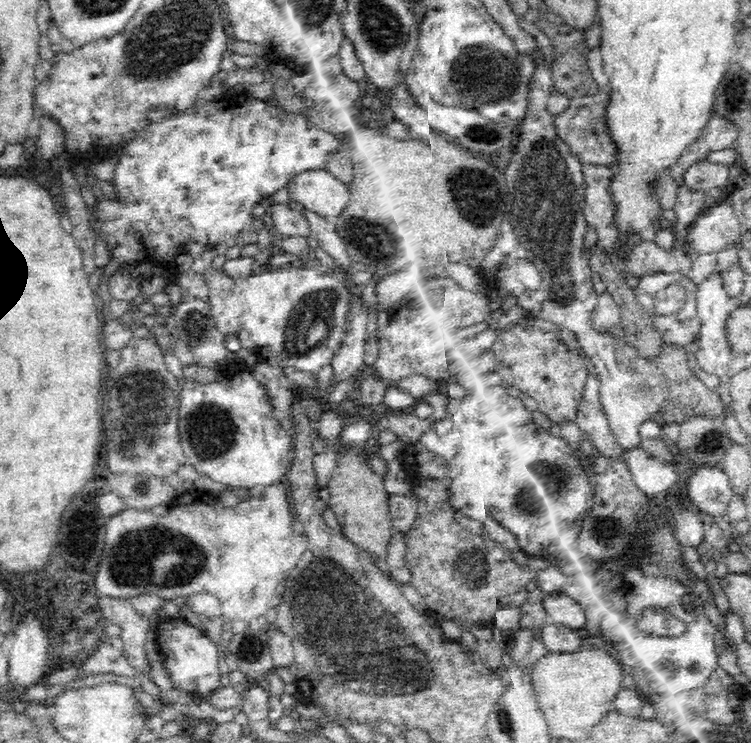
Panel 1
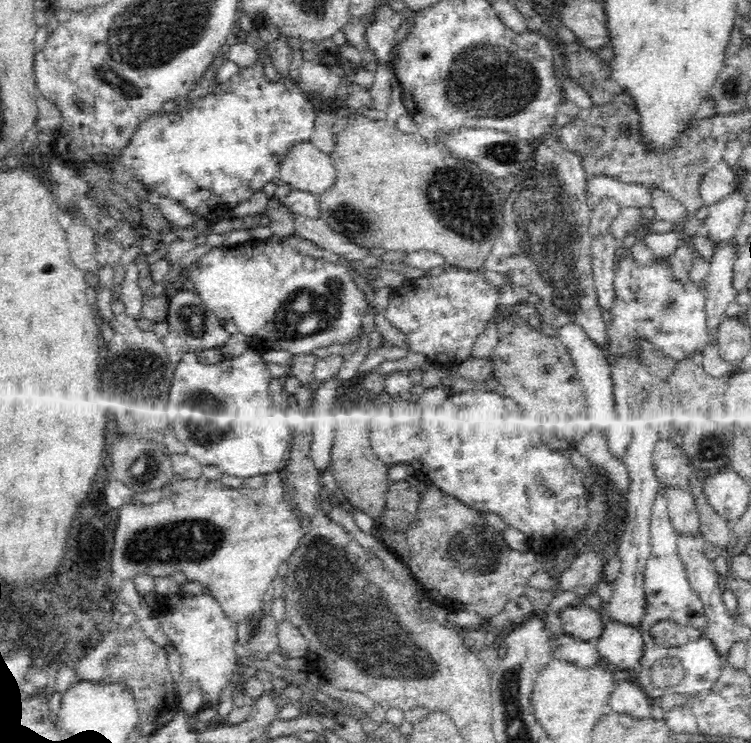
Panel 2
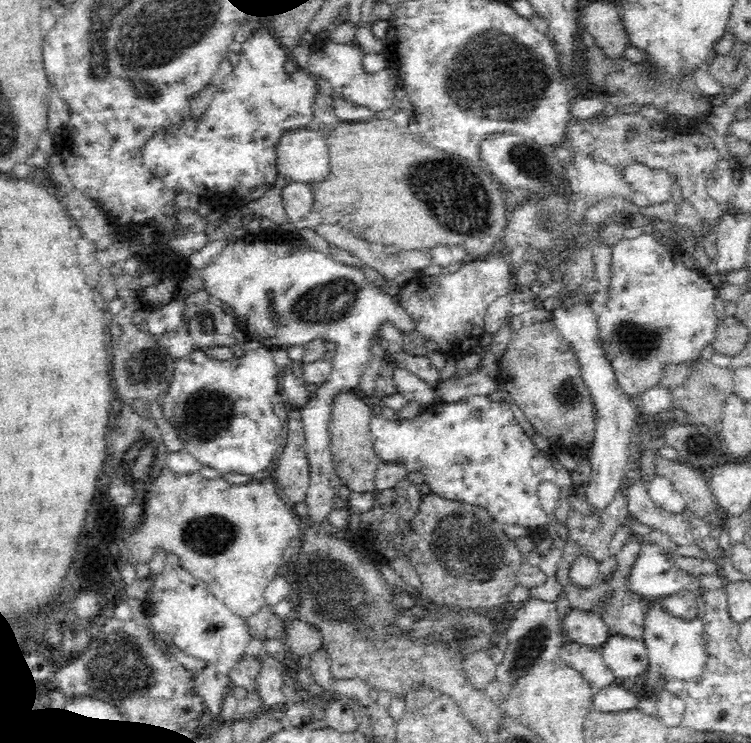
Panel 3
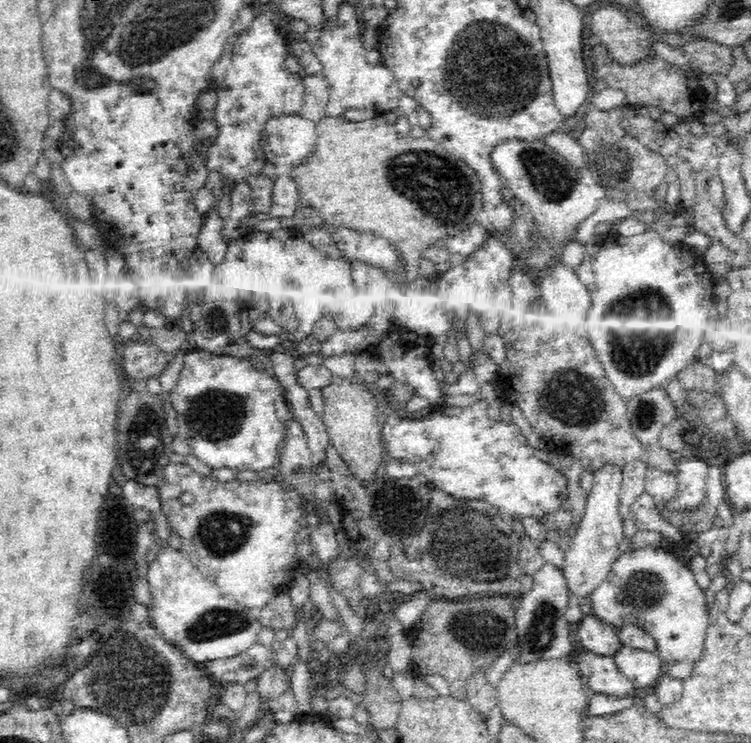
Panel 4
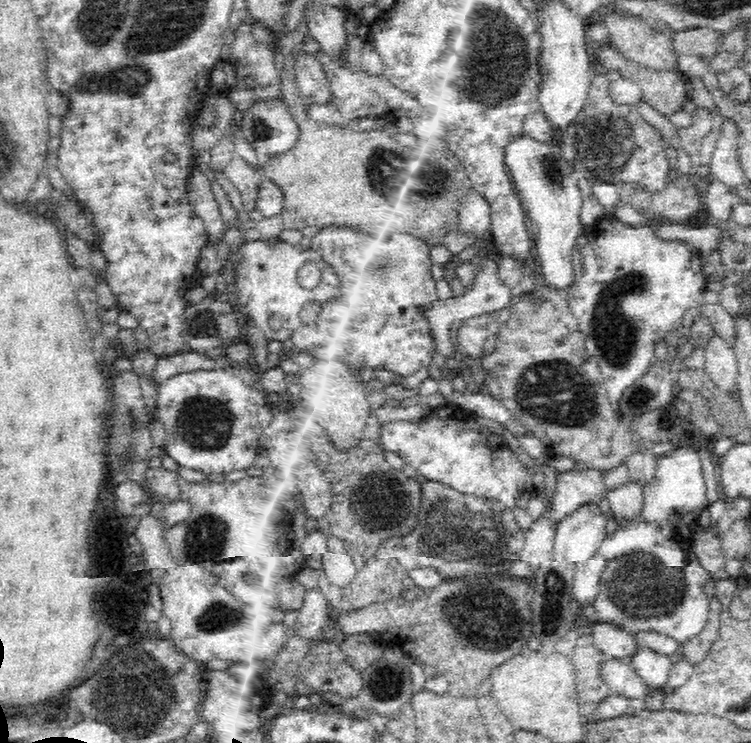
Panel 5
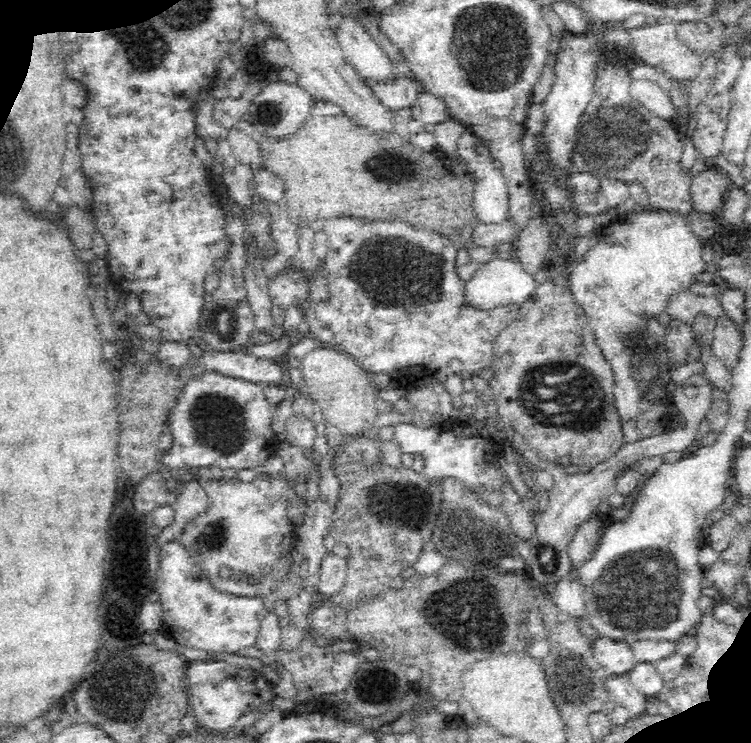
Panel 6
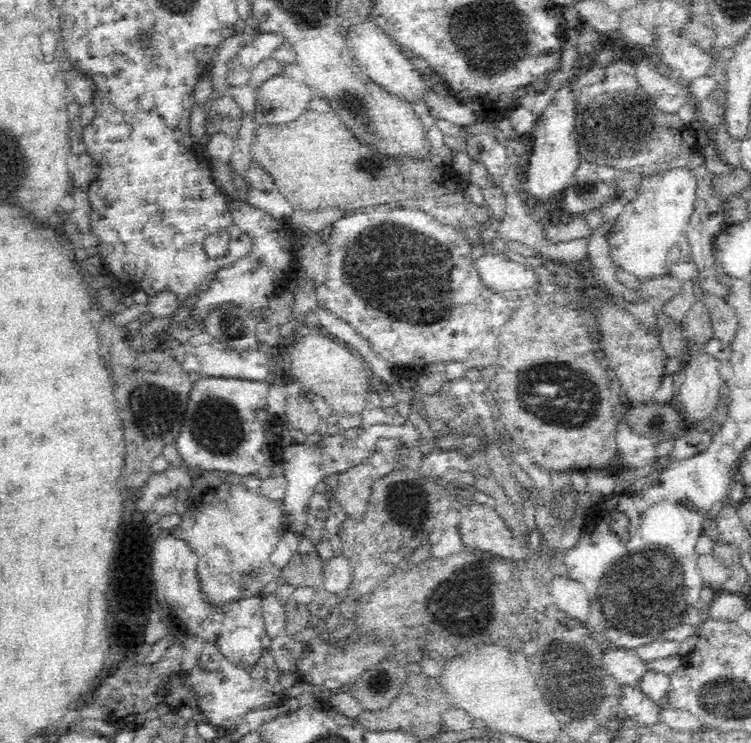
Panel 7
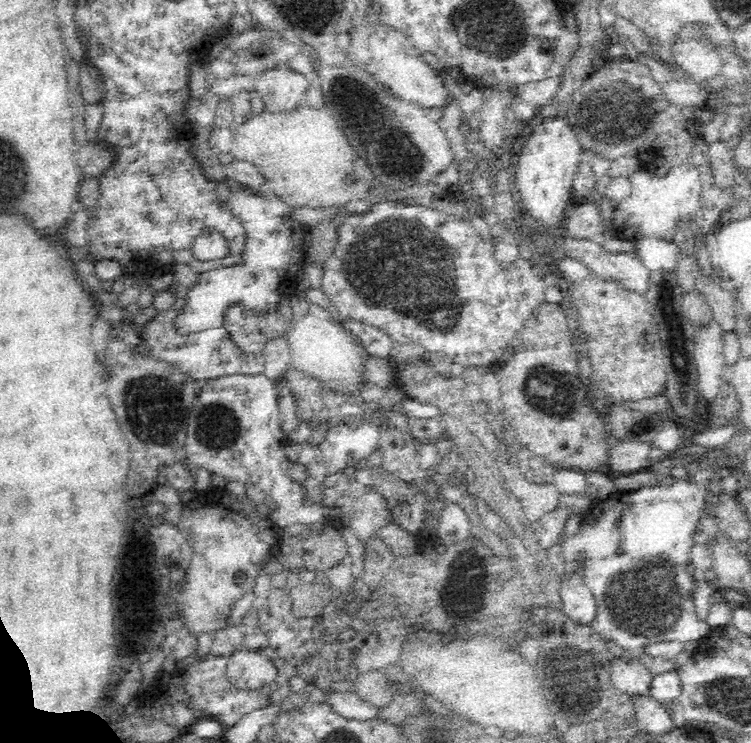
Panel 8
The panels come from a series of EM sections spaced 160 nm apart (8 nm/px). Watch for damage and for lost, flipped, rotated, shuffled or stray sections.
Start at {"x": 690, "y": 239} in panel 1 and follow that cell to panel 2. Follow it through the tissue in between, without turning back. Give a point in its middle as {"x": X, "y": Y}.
{"x": 723, "y": 220}

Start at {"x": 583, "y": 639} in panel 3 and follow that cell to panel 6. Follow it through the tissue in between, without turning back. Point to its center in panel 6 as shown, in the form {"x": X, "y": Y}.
{"x": 618, "y": 659}

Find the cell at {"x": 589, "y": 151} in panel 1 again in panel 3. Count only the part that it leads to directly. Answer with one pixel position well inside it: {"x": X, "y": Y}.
{"x": 692, "y": 159}

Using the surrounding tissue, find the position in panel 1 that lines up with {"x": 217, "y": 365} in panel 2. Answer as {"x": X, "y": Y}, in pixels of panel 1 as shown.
{"x": 224, "y": 377}

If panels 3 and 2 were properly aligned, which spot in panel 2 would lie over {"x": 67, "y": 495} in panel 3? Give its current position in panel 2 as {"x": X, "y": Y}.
{"x": 71, "y": 495}

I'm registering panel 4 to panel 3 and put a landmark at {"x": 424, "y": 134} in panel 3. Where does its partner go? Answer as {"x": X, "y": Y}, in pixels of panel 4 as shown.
{"x": 419, "y": 134}

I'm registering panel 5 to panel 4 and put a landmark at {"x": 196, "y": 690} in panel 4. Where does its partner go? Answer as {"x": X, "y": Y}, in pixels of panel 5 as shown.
{"x": 200, "y": 694}

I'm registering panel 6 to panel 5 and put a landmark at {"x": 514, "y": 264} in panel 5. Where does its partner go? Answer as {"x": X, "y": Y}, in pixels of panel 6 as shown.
{"x": 523, "y": 268}

